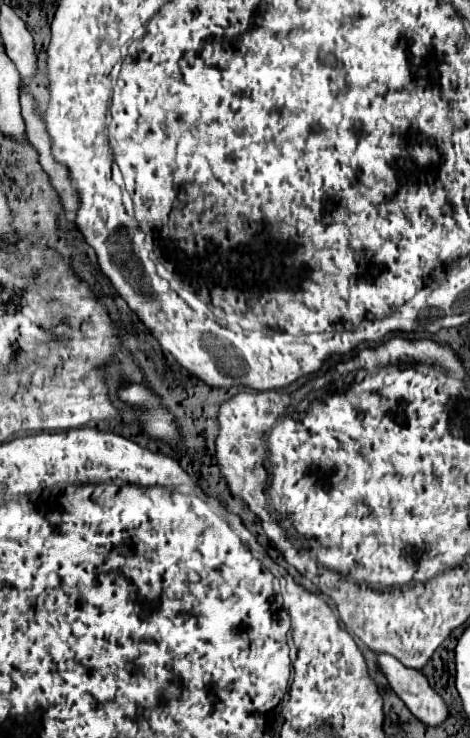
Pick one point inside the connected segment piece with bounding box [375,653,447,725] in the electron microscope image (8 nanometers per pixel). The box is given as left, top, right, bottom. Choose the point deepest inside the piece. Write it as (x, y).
(411, 687)

